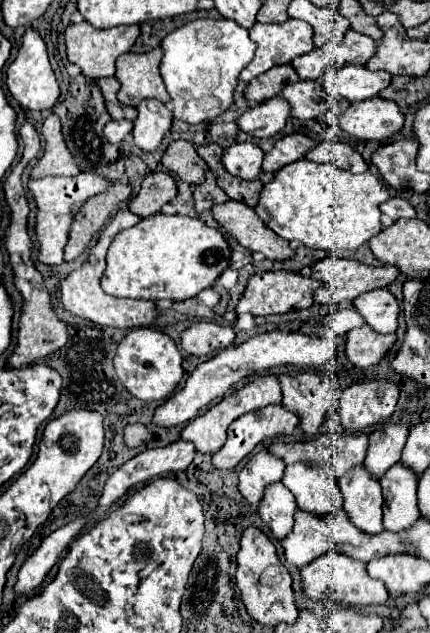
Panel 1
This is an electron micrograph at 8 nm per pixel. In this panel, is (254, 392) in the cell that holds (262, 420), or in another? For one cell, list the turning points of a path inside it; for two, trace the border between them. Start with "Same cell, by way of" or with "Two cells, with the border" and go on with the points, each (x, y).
Two cells, with the border (211, 457), (224, 446), (227, 440), (228, 428), (232, 425), (232, 422), (241, 418), (244, 414), (257, 412), (266, 406), (282, 404)

